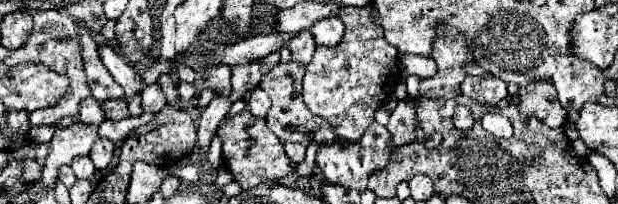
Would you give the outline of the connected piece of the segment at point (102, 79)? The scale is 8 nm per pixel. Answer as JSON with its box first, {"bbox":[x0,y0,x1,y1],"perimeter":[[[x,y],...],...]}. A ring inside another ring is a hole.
{"bbox":[80,26,124,102],"perimeter":[[[80,26],[80,44],[82,44],[82,58],[84,58],[84,68],[86,68],[88,86],[92,90],[92,96],[98,102],[124,100],[124,90],[120,90],[116,80],[108,74],[108,70],[100,62],[98,44],[90,36],[90,30],[86,26]]]}

